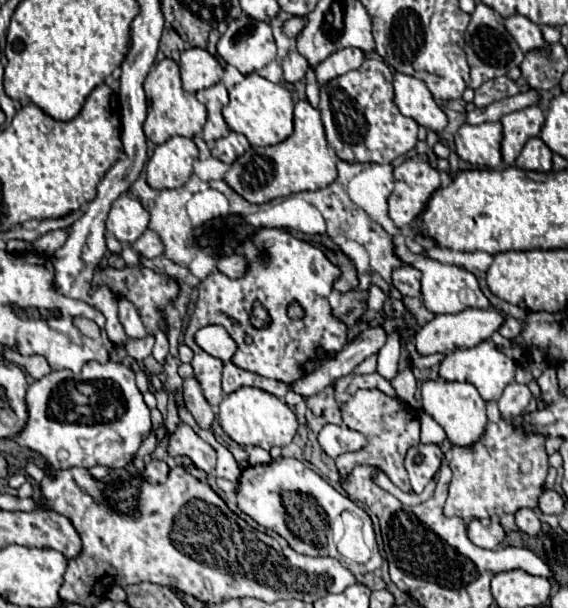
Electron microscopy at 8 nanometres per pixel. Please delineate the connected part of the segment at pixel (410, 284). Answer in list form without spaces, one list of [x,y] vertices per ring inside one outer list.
[[[400,266],[392,274],[394,288],[400,290],[402,296],[420,296],[420,272],[412,266]]]

